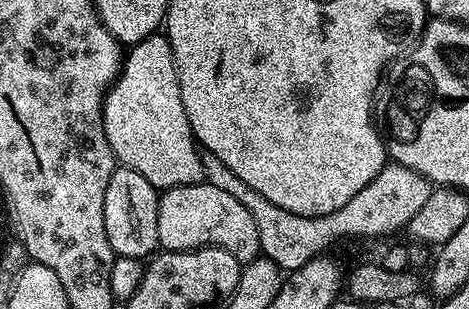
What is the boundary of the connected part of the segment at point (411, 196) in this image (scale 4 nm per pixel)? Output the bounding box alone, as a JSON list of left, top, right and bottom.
[201,152,433,273]

